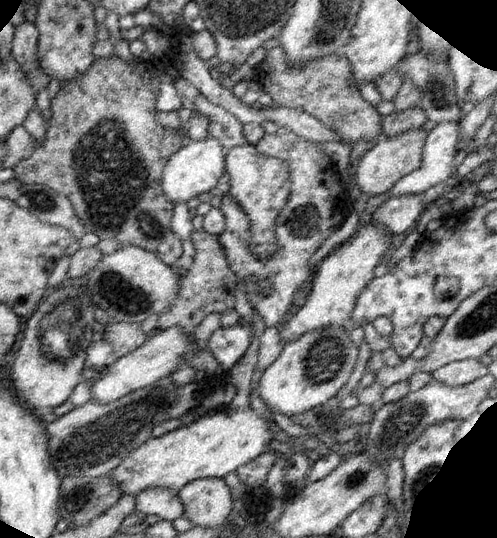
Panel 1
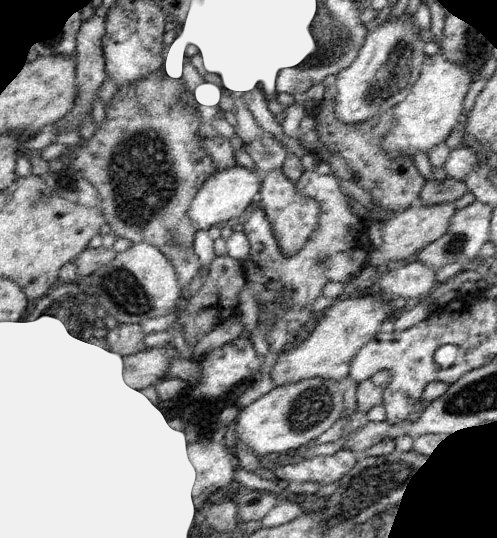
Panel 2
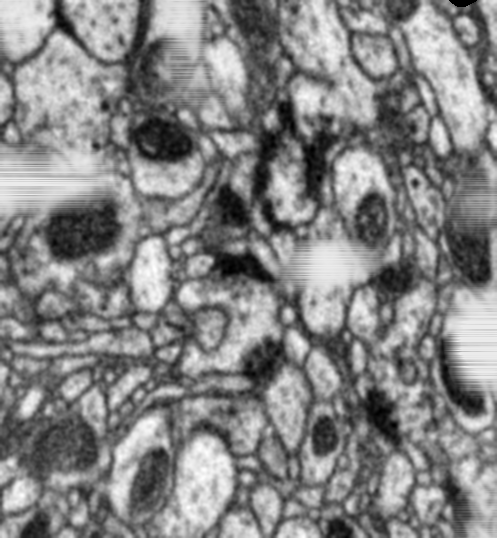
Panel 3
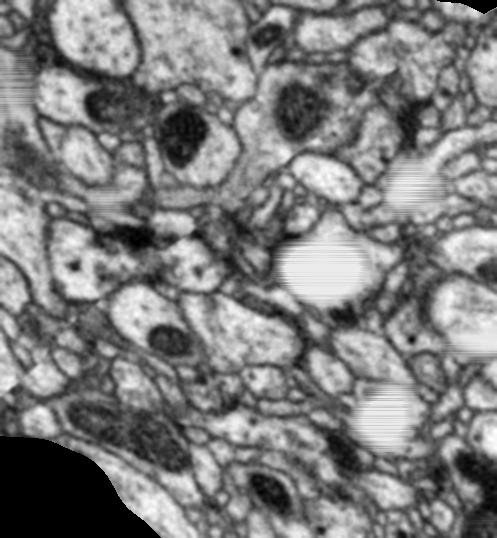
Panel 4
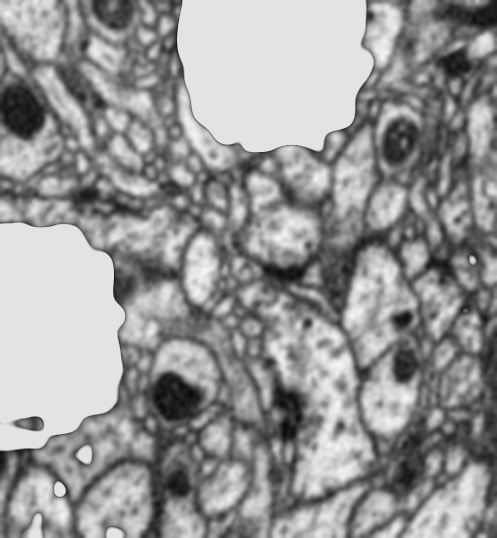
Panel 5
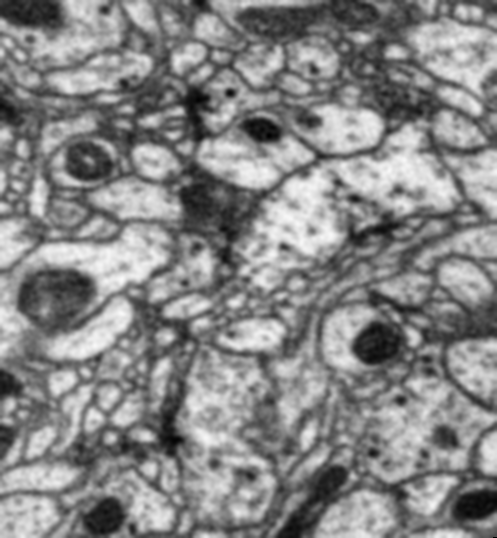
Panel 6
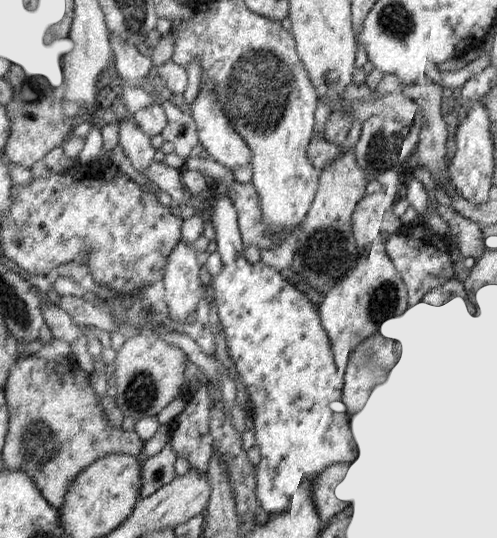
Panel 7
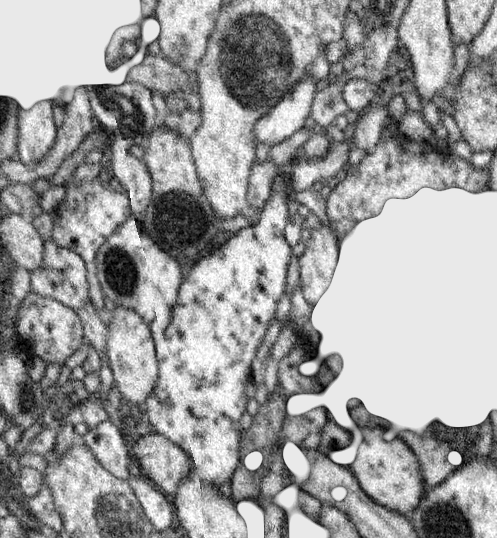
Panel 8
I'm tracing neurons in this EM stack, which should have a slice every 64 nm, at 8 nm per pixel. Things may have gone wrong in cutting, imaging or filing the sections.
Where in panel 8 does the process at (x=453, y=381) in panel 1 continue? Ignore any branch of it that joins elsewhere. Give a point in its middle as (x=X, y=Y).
(x=20, y=242)

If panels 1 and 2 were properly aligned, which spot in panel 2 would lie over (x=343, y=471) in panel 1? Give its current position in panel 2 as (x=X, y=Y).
(x=309, y=516)

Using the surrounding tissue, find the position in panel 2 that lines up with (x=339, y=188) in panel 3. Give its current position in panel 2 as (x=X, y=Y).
(x=259, y=406)

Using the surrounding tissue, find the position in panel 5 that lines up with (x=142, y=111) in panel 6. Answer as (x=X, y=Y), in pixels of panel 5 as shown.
(x=440, y=207)

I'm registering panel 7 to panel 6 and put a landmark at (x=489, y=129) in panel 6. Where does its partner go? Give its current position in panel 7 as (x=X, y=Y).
(x=338, y=520)

